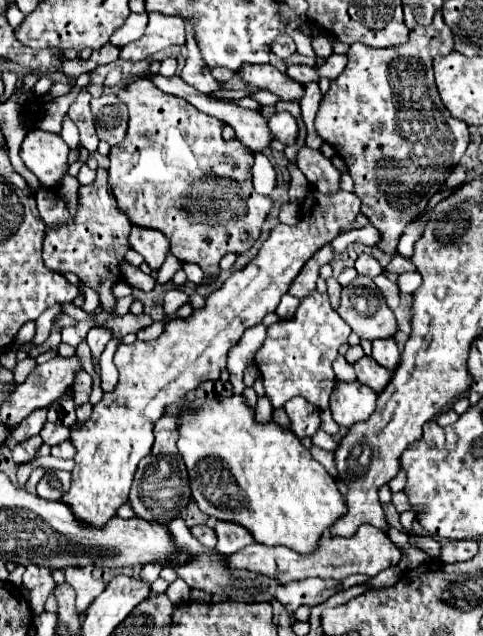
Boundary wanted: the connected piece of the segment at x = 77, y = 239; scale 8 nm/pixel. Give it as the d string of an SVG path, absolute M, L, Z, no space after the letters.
M97 168L97 180L81 186L77 194L77 214L69 218L67 224L61 224L59 228L47 228L45 240L43 240L43 260L49 270L57 272L71 272L81 278L81 282L95 290L101 298L101 312L109 314L109 318L103 324L95 324L97 328L105 328L113 334L113 338L121 338L129 332L137 332L145 326L153 324L153 318L149 314L133 316L117 316L115 304L117 298L113 296L113 286L121 280L121 262L125 260L125 252L129 250L129 230L131 222L123 212L119 212L119 206L115 204L115 196L111 196L111 188L107 184L107 170Z

